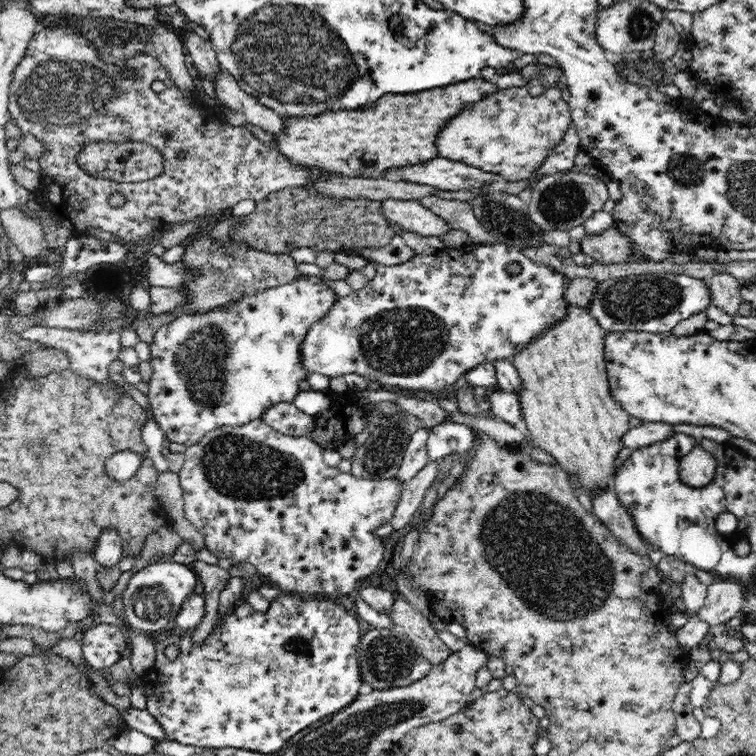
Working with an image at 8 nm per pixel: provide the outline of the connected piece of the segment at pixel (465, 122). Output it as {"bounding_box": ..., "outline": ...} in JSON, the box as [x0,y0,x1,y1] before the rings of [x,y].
{"bounding_box":[439,86,573,182],"outline":[[[551,86],[541,95],[532,97],[527,87],[499,89],[476,102],[476,106],[472,105],[468,114],[460,114],[460,118],[440,134],[439,156],[500,175],[503,182],[530,178],[563,142],[573,120],[560,89]]]}

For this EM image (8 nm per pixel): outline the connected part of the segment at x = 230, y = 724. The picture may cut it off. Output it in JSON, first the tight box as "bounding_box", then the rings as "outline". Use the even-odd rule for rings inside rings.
{"bounding_box":[139,591,362,755],"outline":[[[280,591],[279,596],[270,602],[271,606],[268,612],[255,612],[249,603],[244,602],[240,606],[236,606],[235,610],[220,622],[216,624],[214,630],[208,634],[208,638],[202,644],[192,644],[191,636],[185,632],[174,631],[171,635],[163,637],[162,640],[155,644],[156,647],[156,662],[154,666],[139,676],[144,692],[146,694],[146,711],[156,717],[160,722],[168,739],[175,740],[186,746],[197,746],[198,748],[243,748],[251,752],[260,752],[261,754],[274,755],[282,748],[286,748],[288,740],[292,740],[295,734],[300,733],[300,730],[312,726],[316,720],[324,718],[324,716],[332,716],[342,712],[347,706],[359,697],[358,688],[362,686],[362,673],[358,666],[358,649],[360,642],[360,624],[358,620],[348,614],[348,610],[340,608],[338,612],[334,610],[332,602],[322,602],[318,604],[315,601],[315,596],[302,596],[296,593],[288,593]],[[176,644],[179,648],[179,655],[174,661],[170,661],[164,650]]]}

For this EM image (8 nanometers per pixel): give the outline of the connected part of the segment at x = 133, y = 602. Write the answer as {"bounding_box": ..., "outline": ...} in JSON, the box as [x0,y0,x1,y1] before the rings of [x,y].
{"bounding_box":[122,560,198,632],"outline":[[[166,560],[154,563],[134,573],[122,592],[122,603],[126,608],[126,623],[139,632],[156,632],[166,628],[181,612],[184,604],[196,592],[198,577],[188,565]]]}

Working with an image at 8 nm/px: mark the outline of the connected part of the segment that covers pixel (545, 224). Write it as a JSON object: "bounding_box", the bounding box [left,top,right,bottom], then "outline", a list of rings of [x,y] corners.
{"bounding_box":[528,170,608,231],"outline":[[[572,170],[544,175],[533,188],[528,204],[528,217],[544,231],[570,231],[575,226],[584,224],[593,212],[602,210],[608,198],[606,183],[591,175]]]}

